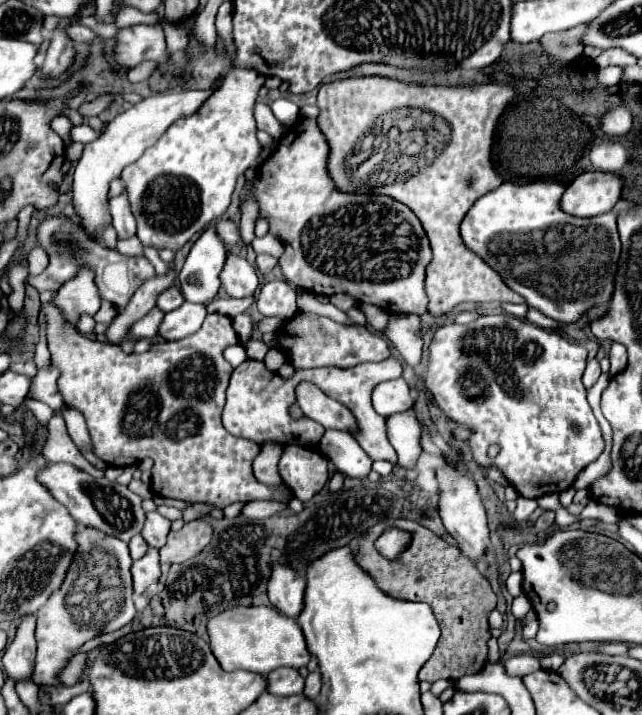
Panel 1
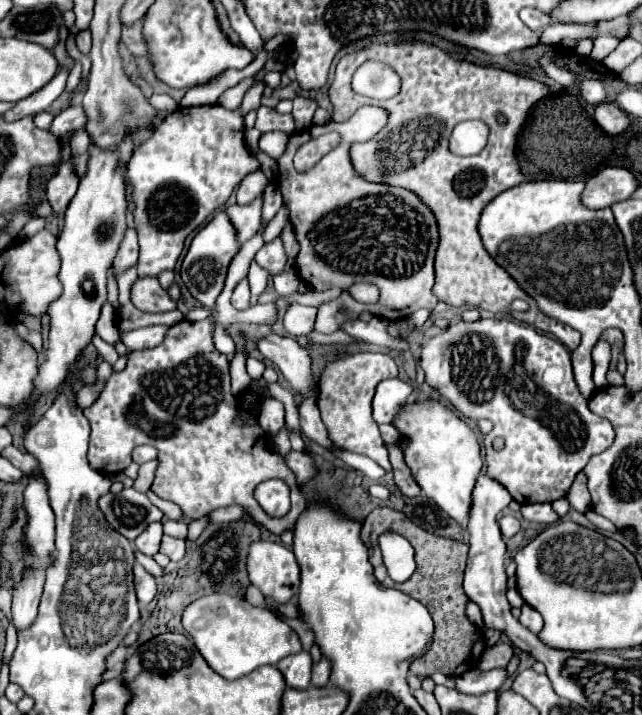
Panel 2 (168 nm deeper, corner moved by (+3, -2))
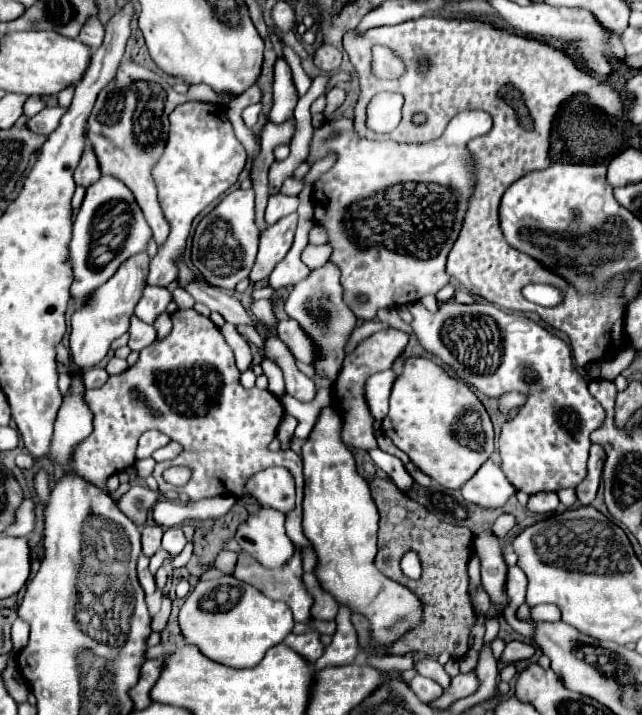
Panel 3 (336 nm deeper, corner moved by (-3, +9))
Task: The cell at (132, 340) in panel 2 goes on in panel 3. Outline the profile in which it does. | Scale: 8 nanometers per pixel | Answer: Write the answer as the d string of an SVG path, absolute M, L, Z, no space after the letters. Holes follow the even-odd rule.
M131 317L131 327L129 327L129 347L135 349L135 351L141 351L143 347L151 345L155 339L157 339L157 331L153 325L149 323L143 323L139 317Z

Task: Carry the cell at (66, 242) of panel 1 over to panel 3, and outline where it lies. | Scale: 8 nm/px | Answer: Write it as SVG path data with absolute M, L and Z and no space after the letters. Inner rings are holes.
M145 285L143 295L135 305L135 315L145 323L153 323L155 317L163 313L169 303L171 303L171 293L167 291L167 287Z

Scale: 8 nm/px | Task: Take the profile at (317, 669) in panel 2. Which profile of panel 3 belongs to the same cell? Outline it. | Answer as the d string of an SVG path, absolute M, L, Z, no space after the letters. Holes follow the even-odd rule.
M341 607L335 621L337 621L337 631L333 635L331 645L325 647L325 653L315 663L317 669L325 669L331 665L347 665L359 657L357 633L355 633L355 627L351 625L349 609Z

